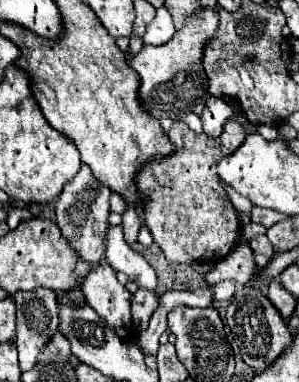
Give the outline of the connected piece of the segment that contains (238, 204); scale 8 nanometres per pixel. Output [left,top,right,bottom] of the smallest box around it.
[223,183,253,215]

